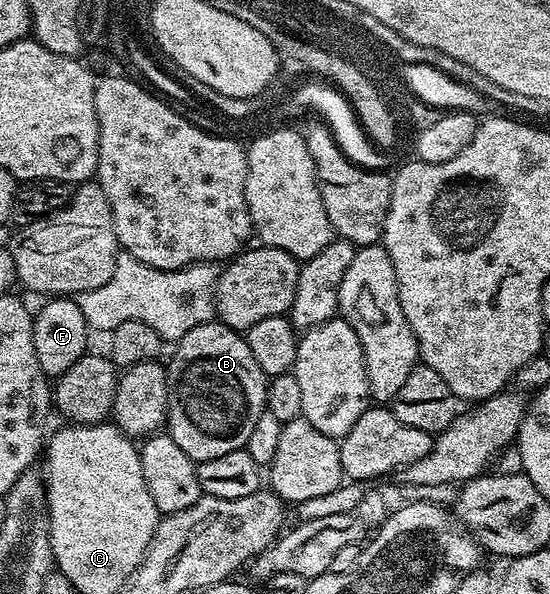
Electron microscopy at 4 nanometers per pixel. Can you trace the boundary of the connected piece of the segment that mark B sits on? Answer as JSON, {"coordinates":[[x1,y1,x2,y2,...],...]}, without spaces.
{"coordinates":[[212,320,190,330,174,343,172,350,175,351,171,362,166,363,166,433,196,464,244,449,257,425,257,416,267,409,269,381,261,368,257,368,246,337]]}

